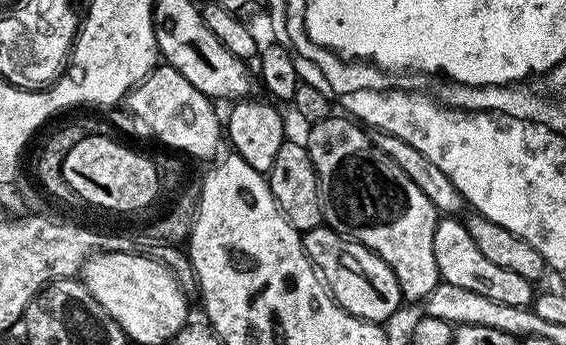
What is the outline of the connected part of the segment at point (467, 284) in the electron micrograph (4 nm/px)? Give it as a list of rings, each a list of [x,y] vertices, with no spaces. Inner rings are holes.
[[[457,218],[438,219],[435,226],[435,266],[439,266],[439,274],[444,283],[460,286],[462,290],[472,290],[474,294],[483,294],[483,298],[491,298],[491,302],[528,308],[535,299],[534,281],[490,262],[479,251],[479,246],[475,246],[464,223]]]

